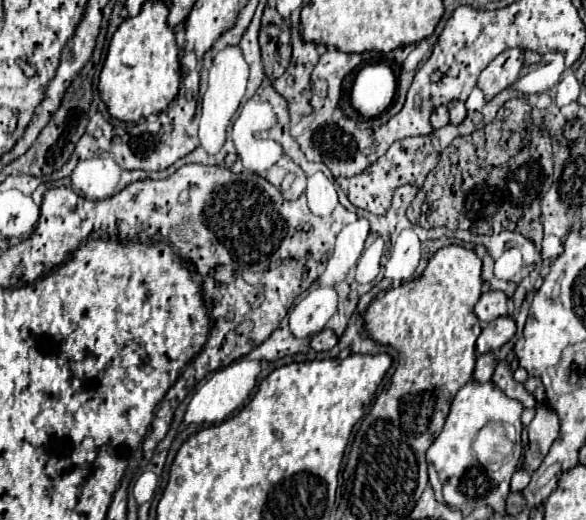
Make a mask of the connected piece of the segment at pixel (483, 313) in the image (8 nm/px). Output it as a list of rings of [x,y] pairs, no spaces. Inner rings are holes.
[[[486,291],[478,299],[478,303],[474,307],[474,313],[482,321],[492,321],[492,319],[502,317],[502,315],[508,313],[508,305],[506,303],[508,303],[508,297],[502,291]]]

